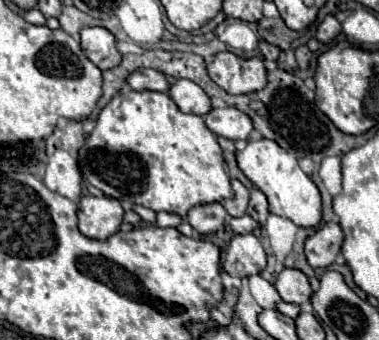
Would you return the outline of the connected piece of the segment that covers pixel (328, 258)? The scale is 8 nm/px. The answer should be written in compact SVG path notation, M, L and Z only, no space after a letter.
M326 222L312 236L306 238L306 244L304 244L306 262L312 268L328 268L340 254L342 240L344 240L344 234L340 224Z

